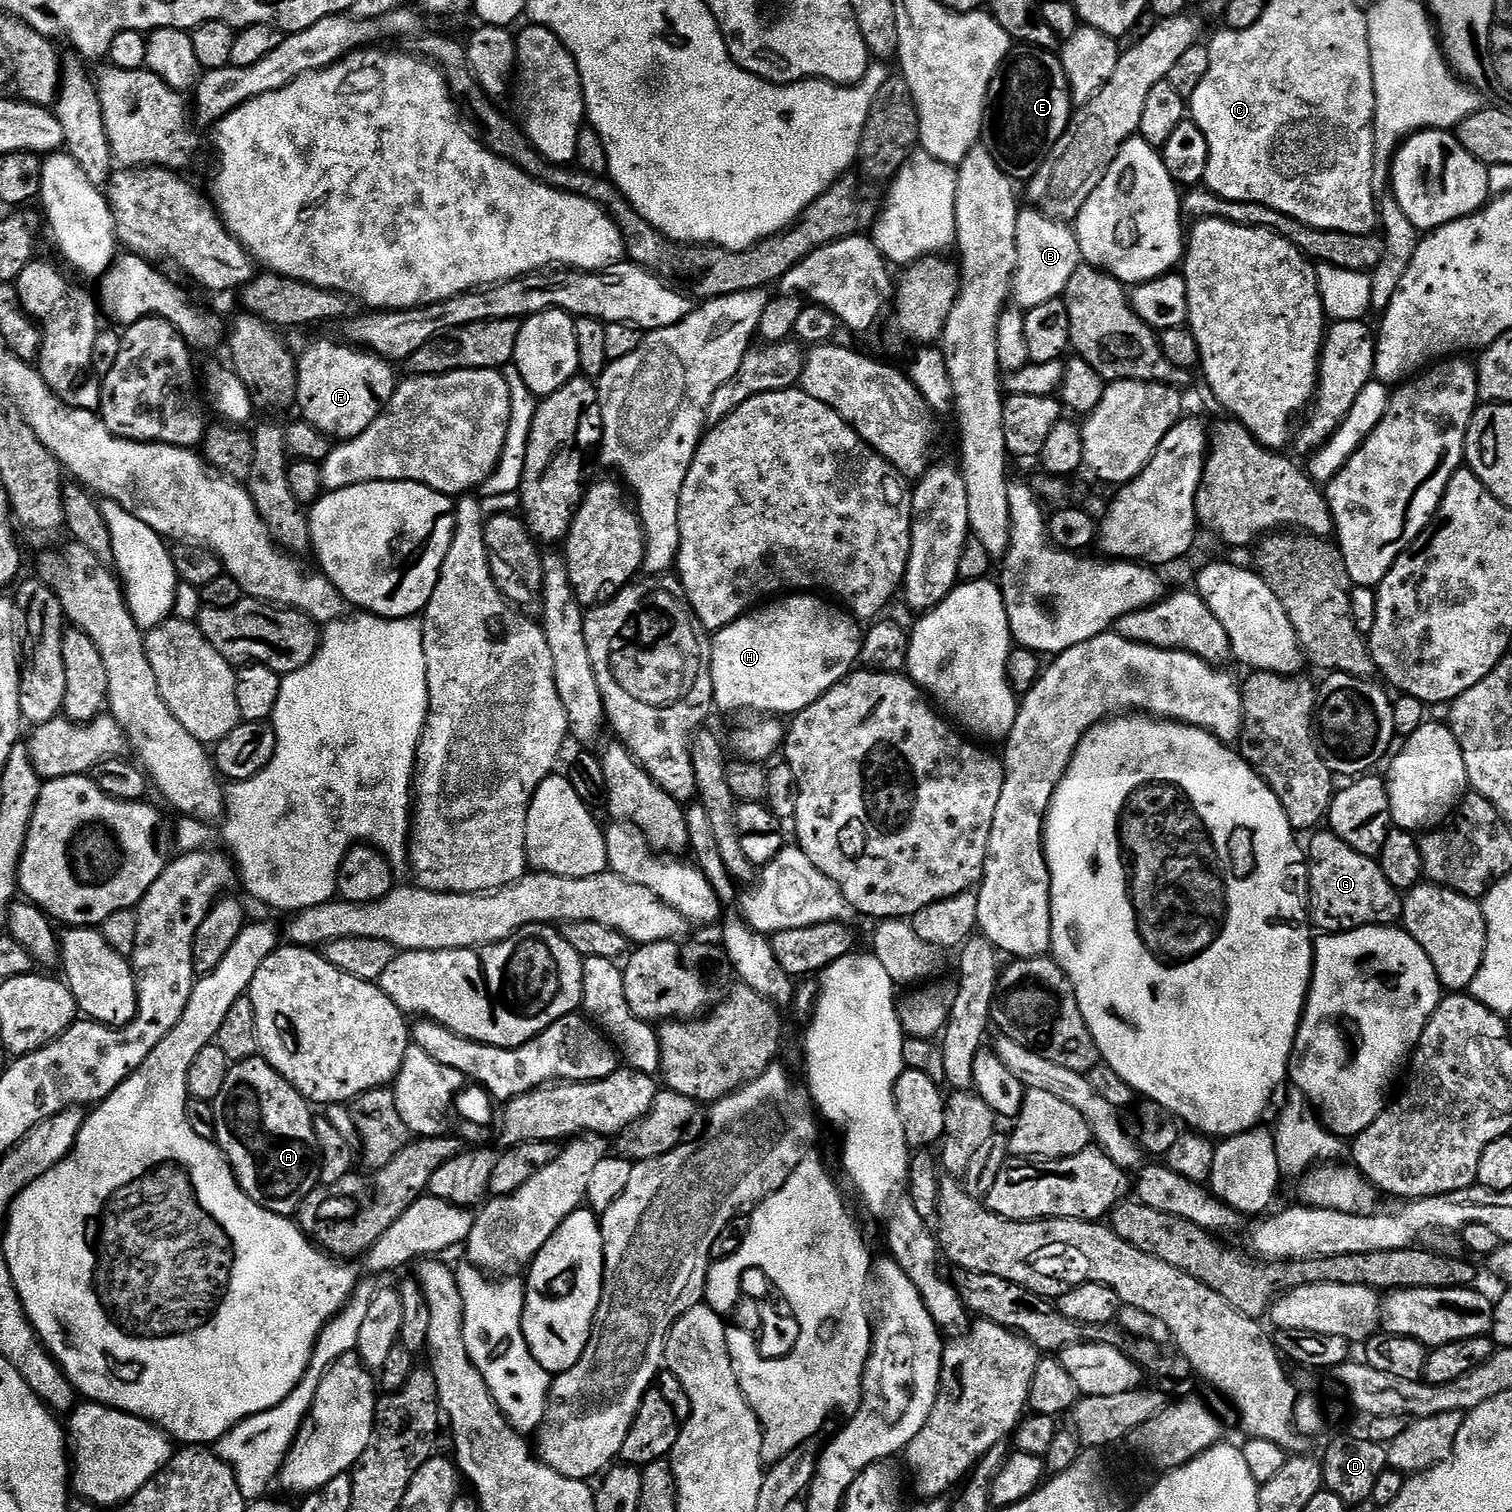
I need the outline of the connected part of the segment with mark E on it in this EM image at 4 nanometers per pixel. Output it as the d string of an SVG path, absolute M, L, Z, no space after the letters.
M1016 46L992 79L982 136L985 141L988 139L986 144L996 157L996 165L1012 181L1027 182L1040 169L1058 138L1062 138L1073 115L1072 90L1059 55L1033 46Z

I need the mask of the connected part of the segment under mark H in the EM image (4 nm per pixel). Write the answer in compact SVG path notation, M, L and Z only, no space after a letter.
M820 594L781 595L745 612L733 624L726 625L711 637L712 699L719 711L721 708L724 712L760 712L756 714L791 718L850 675L857 667L864 641L861 621L843 607L827 604L823 599L827 600Z

